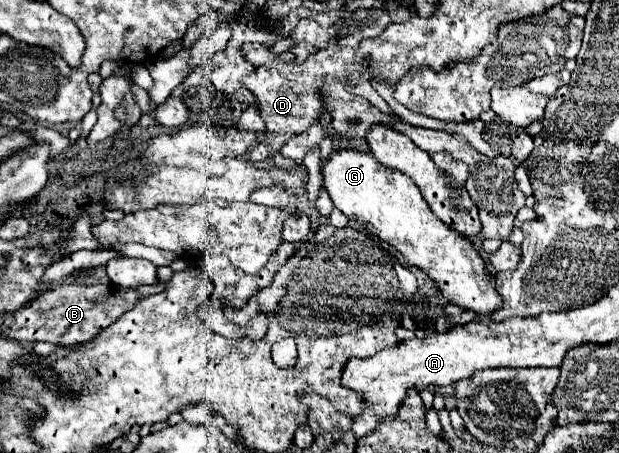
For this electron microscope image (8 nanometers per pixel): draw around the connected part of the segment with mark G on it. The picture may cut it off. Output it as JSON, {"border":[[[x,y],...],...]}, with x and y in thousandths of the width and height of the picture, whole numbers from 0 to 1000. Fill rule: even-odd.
{"border":[[[569,329],[536,338],[520,373],[520,386],[523,417],[540,453],[562,483],[575,479],[591,510],[640,545],[662,585],[685,598],[724,669],[743,673],[782,700],[811,678],[811,651],[798,629],[798,611],[788,603],[785,581],[766,550],[763,532],[721,501],[721,492],[698,470],[679,417],[659,386],[620,369],[595,338]]]}

